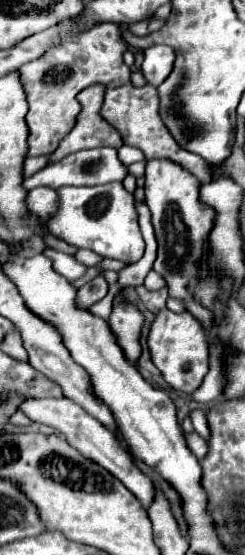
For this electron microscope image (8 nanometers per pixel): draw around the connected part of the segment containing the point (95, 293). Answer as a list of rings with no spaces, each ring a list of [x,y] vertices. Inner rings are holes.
[[[97,275],[93,281],[85,283],[79,293],[77,293],[77,307],[87,307],[97,303],[99,299],[103,299],[107,295],[107,281],[103,275]]]

